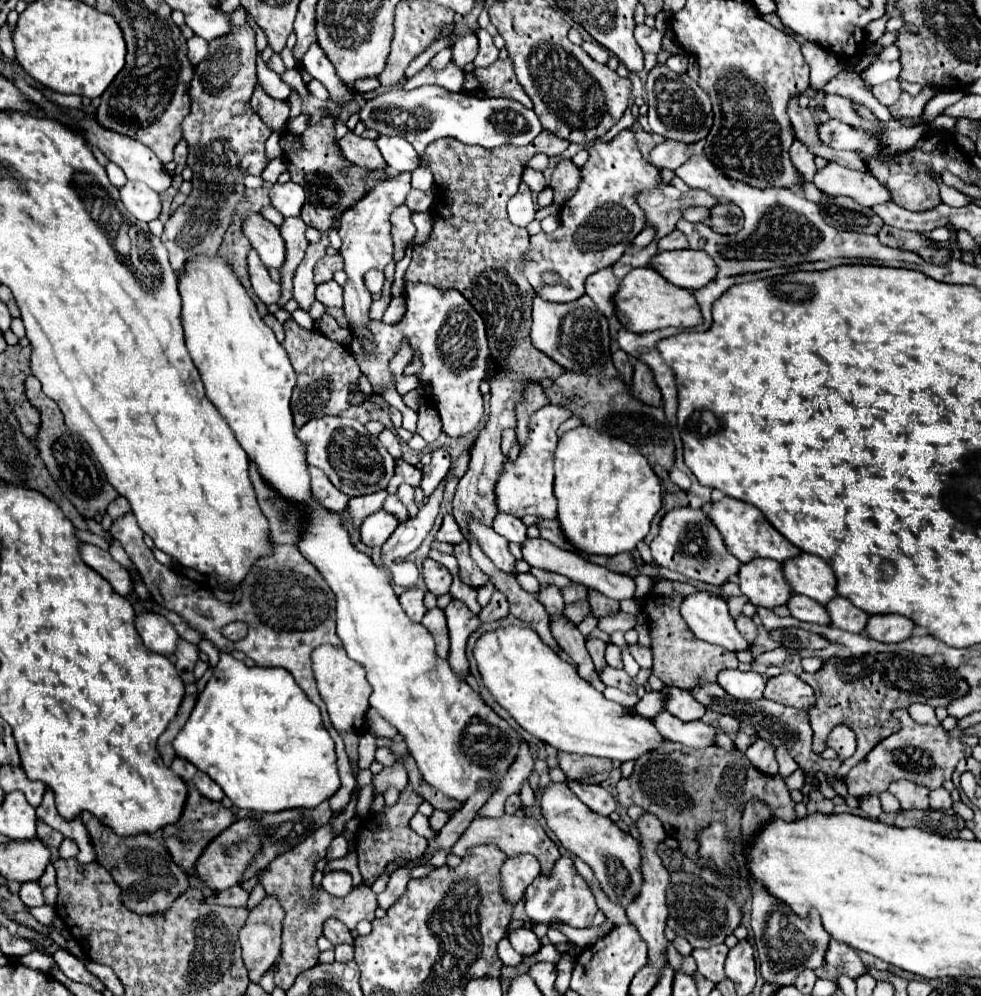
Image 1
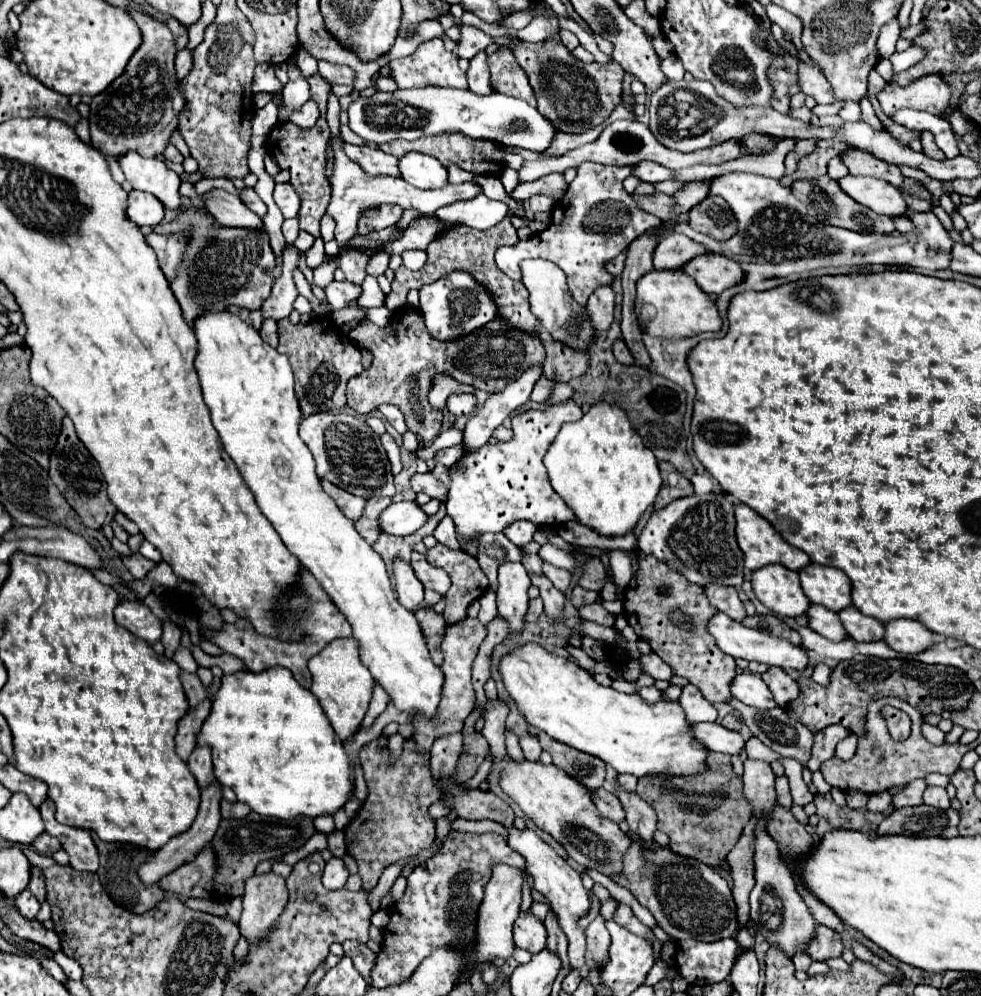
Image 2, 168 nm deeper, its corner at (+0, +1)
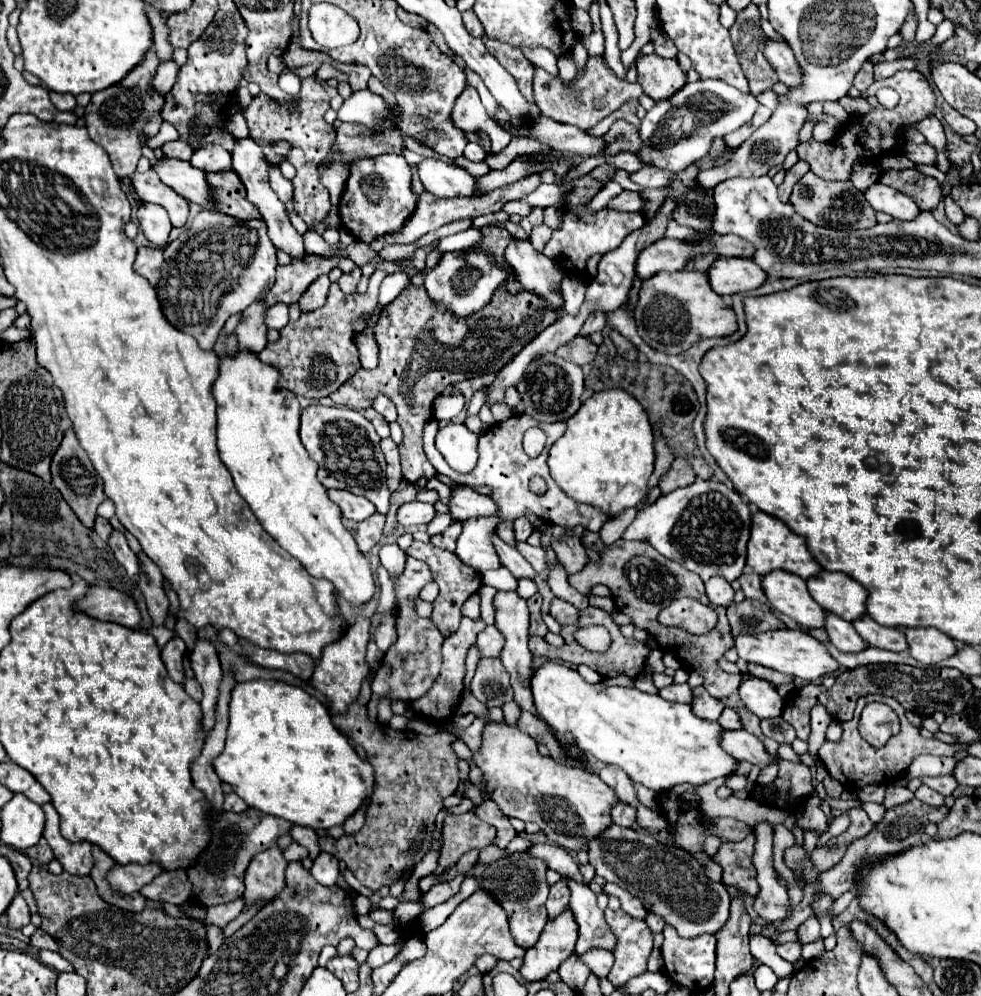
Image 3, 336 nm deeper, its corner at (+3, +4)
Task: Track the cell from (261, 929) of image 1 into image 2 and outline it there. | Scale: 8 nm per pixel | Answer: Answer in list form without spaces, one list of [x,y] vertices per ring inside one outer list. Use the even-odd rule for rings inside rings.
[[[274,872],[250,876],[244,888],[240,932],[250,946],[258,946],[282,914],[288,902],[288,888],[284,878]]]

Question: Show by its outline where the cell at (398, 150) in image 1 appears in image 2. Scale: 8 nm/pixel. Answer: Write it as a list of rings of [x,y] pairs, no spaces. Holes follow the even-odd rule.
[[[408,152],[400,158],[400,174],[406,182],[422,190],[444,188],[448,184],[448,170],[432,156]]]

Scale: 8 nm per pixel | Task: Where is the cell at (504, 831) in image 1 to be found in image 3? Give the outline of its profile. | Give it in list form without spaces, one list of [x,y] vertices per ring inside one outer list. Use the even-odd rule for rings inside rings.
[[[567,879],[567,887],[571,889],[569,907],[575,917],[575,923],[579,925],[579,939],[575,951],[579,955],[595,947],[613,951],[615,937],[603,919],[603,911],[595,903],[595,893],[587,885],[573,879]]]

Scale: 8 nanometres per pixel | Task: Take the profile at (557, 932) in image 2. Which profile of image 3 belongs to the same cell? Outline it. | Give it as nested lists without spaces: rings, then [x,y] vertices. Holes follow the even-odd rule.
[[[561,879],[559,883],[551,885],[551,893],[549,893],[549,899],[547,899],[547,905],[545,905],[549,919],[563,913],[563,909],[567,905],[569,905],[569,889],[567,889],[565,881]]]

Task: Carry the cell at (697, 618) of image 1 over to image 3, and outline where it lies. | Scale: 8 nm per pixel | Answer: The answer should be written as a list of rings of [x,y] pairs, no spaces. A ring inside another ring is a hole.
[[[777,629],[777,631],[759,633],[759,635],[739,635],[735,637],[735,649],[739,651],[739,657],[743,661],[757,663],[793,677],[801,677],[805,681],[817,681],[819,677],[829,675],[839,667],[837,661],[827,653],[827,649],[805,631]]]

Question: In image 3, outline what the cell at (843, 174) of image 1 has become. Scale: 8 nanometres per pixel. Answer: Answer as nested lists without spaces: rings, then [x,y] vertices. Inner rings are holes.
[[[879,181],[873,183],[871,187],[867,187],[865,199],[875,211],[889,213],[893,219],[899,219],[899,221],[911,221],[919,213],[917,205],[911,201],[911,197],[907,197],[907,195],[899,193],[897,189],[891,189]]]

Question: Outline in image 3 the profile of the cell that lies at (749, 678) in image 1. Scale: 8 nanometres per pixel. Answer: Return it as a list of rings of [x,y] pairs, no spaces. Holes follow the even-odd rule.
[[[747,677],[739,687],[741,703],[755,713],[759,719],[777,717],[783,711],[783,697],[775,691],[775,687],[763,679]]]

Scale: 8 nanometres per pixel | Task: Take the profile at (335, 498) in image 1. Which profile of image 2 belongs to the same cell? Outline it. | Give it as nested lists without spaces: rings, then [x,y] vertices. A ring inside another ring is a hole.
[[[322,480],[322,488],[336,500],[336,504],[340,506],[340,510],[350,518],[350,520],[358,520],[362,514],[364,514],[364,508],[366,508],[366,500],[364,498],[358,498],[358,496],[352,496],[350,492],[346,490],[340,490],[338,486]]]

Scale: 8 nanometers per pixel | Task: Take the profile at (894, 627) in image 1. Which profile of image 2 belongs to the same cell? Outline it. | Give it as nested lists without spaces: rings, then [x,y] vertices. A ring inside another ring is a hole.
[[[892,620],[886,624],[886,644],[902,654],[920,654],[934,646],[934,634],[916,620]]]

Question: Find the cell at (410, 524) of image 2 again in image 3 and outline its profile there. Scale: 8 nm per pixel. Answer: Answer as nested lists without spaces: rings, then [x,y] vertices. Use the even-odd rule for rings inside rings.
[[[411,501],[397,509],[397,523],[403,527],[415,527],[415,525],[429,523],[433,515],[435,515],[435,507],[431,503]]]

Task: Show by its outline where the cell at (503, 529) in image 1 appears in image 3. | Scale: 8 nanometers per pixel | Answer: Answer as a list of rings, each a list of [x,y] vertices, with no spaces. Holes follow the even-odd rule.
[[[519,517],[519,521],[513,523],[513,531],[517,541],[527,541],[527,537],[533,533],[533,525],[529,523],[527,517]]]

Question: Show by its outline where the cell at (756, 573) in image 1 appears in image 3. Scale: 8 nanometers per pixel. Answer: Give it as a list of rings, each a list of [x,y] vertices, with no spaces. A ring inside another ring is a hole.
[[[771,571],[761,577],[767,601],[783,615],[797,621],[803,629],[823,627],[825,611],[809,595],[805,579],[791,573]]]

